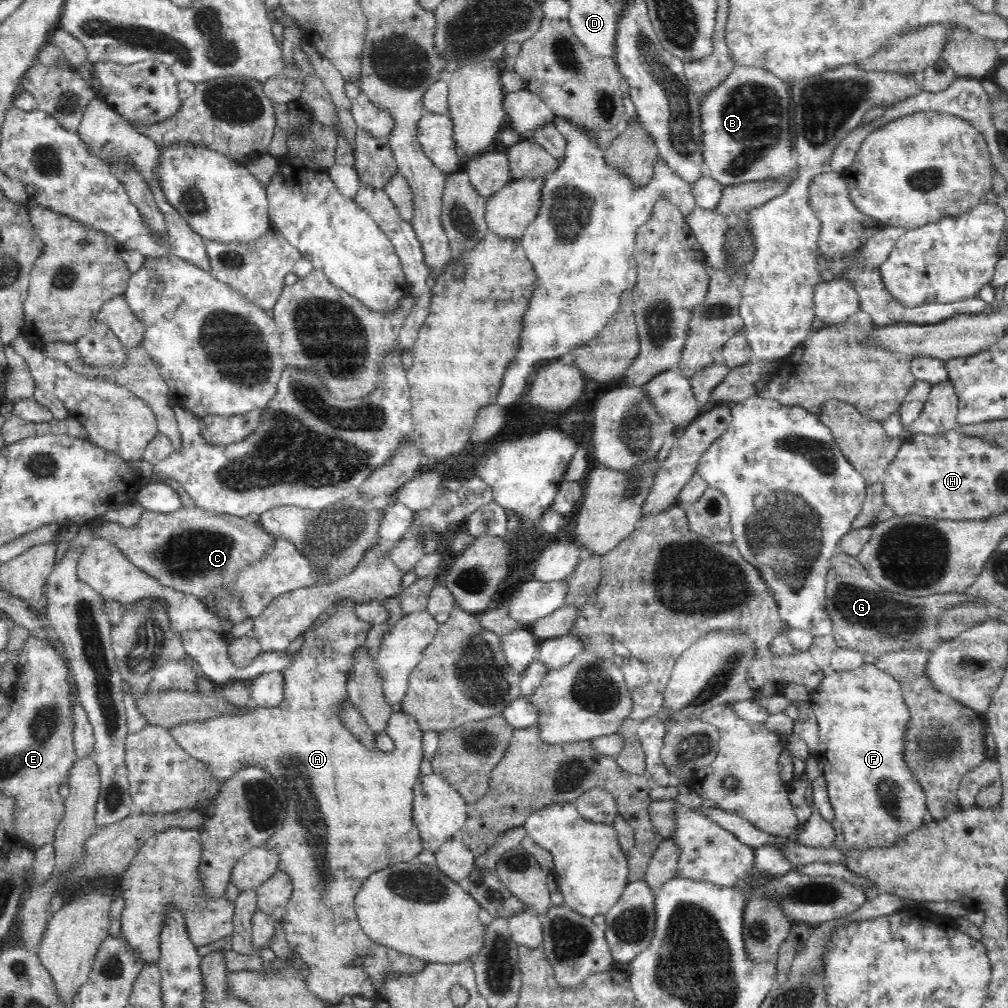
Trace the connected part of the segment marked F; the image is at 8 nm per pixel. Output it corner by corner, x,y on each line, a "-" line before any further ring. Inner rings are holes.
867,660
856,670
827,673
820,686
813,690
810,701
819,724
817,756
822,759
828,797
835,813
831,823
836,830
834,846
848,852
890,849
902,843
924,824
927,799
904,756
904,730
910,720
910,711
900,683
880,670
874,661

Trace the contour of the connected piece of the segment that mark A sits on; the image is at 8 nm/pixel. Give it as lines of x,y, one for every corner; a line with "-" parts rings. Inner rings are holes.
344,598
342,601
338,601
333,607
341,606
338,610
331,614
329,618
323,621
323,623
303,633
304,642
299,651
292,655
293,661
291,665
284,669
284,700
272,708
264,708
258,706
255,708
250,707
238,707
236,714
220,714
218,718
208,718
204,722
186,722
186,724
178,724
174,728
169,729
169,733
174,737
174,740
190,755
197,758
200,762
205,764
205,768
208,769
208,773
212,776
212,779
216,783
226,783
230,778
233,778
240,770
248,765
256,765
264,768
271,777
278,782
286,792
288,798
287,805
287,818
284,820
283,825
276,834
272,834
271,838
264,846
268,849
276,852
279,856
278,869
284,871
292,881
293,893
287,905
286,915
280,920
283,925
285,934
288,934
288,938
314,938
316,930
324,934
324,930
336,930
336,926
340,930
346,930
346,932
352,932
354,938
363,940
362,952
360,952
360,963
364,965
364,971
368,973
370,979
372,979
372,985
374,985
374,991
379,992
379,988
383,985
383,982
389,977
390,973
404,973
414,974
424,968
425,962
419,958
407,954
400,954
397,950
382,946
377,942
372,941
363,932
363,929
359,925
359,920
356,915
356,908
354,907
354,898
356,892
360,890
362,882
376,870
380,868
386,868
388,864
396,864
396,862
407,862
414,860
420,852
424,850
422,842
420,841
420,834
413,821
413,806
414,806
414,786
420,776
420,765
423,759
423,734
419,724
416,722
414,716
410,716
402,711
396,711
390,716
388,720
388,726
386,726
385,732
392,738
394,742
394,750
392,752
380,751
378,748
369,750
366,748
344,725
339,719
339,706
344,701
349,700
349,692
347,689
347,680
350,674
351,666
354,664
354,653
359,646
364,645
366,642
366,634
370,632
372,624
360,620
354,612
355,604
351,598

